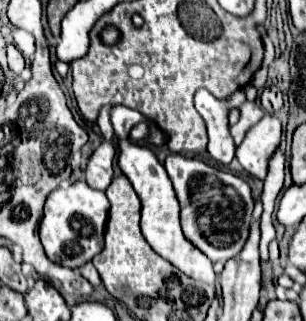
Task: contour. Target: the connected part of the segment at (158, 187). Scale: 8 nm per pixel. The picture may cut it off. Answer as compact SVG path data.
M112 105L110 109L110 121L114 125L114 133L118 135L120 139L120 157L118 157L118 167L122 169L122 173L130 179L134 191L138 193L140 201L142 201L142 221L140 221L140 227L142 227L142 235L144 239L150 243L150 247L160 255L164 257L168 263L172 263L178 271L182 271L184 275L192 277L192 279L198 279L198 281L204 281L204 283L214 283L214 269L212 269L212 261L200 253L184 235L182 235L182 229L180 229L180 207L178 207L178 199L176 199L176 193L172 189L172 183L170 183L170 177L166 175L166 169L158 163L154 151L150 147L137 144L128 139L128 133L130 129L140 123L140 121L146 121L140 113L124 107L124 105Z

